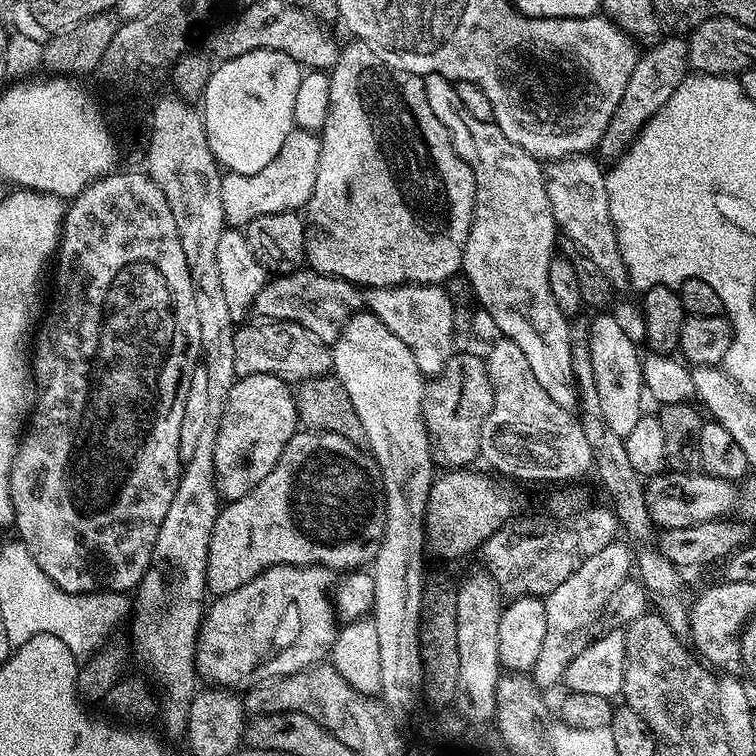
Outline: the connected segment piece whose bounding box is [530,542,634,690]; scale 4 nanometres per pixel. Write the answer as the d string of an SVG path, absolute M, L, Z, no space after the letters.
M623 542L611 544L598 550L598 554L594 554L594 558L586 558L586 562L582 562L582 566L578 566L578 570L574 570L574 574L570 574L570 578L566 578L566 582L562 582L562 586L558 586L558 590L554 590L544 600L546 635L542 642L542 650L538 654L538 662L530 669L532 679L541 689L548 690L551 684L559 685L564 679L566 666L570 666L570 662L574 662L574 658L578 658L578 654L582 654L582 650L586 650L586 646L592 643L594 633L597 631L597 629L595 630L596 623L601 623L606 602L610 602L610 594L614 594L616 587L622 586L622 582L629 579L633 568L633 549L628 549Z

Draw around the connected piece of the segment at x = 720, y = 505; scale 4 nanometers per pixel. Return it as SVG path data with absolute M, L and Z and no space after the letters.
M668 470L651 477L646 484L646 502L652 515L652 523L660 530L689 528L698 526L698 522L723 520L737 511L741 499L741 489L733 481L714 478L703 470L694 472Z

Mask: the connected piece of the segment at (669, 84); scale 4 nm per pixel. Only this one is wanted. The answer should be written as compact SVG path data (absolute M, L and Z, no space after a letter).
M668 34L657 39L655 43L639 53L636 57L634 74L630 74L630 82L626 82L626 94L622 94L622 102L618 102L618 110L614 110L614 118L610 118L610 126L606 126L606 134L602 134L598 145L601 157L619 157L620 153L632 144L637 133L644 128L644 123L662 110L666 102L670 102L670 94L682 86L682 82L690 75L690 44L683 35Z

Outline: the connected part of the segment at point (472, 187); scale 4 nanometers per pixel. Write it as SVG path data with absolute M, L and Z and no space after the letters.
M355 38L349 39L349 44L346 43L341 47L340 56L336 59L336 65L330 70L329 75L329 110L326 114L324 127L319 133L320 137L320 157L318 158L318 178L314 178L314 190L312 197L309 198L306 205L306 220L311 227L307 229L308 233L308 251L306 253L306 264L311 271L321 272L323 276L339 276L341 280L350 282L359 286L361 289L369 288L393 288L399 284L435 284L443 285L443 280L451 278L455 272L461 271L464 263L464 247L466 246L466 238L470 234L470 226L472 225L472 215L474 214L474 206L476 205L476 183L474 182L474 174L470 170L470 166L456 152L455 146L452 144L450 134L446 130L446 126L442 126L442 122L438 122L434 110L430 110L430 102L426 102L426 86L421 77L415 76L413 72L403 72L397 68L391 68L389 64L384 63L384 59L377 54L366 42Z

